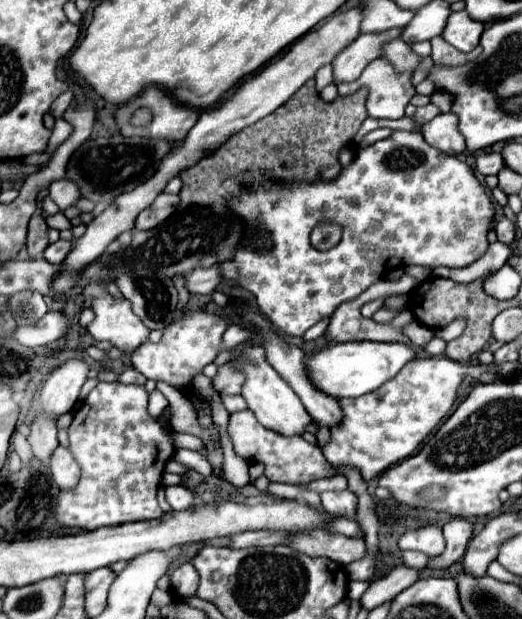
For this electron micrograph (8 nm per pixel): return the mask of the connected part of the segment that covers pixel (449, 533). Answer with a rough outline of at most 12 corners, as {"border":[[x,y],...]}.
{"border":[[451,519],[443,525],[443,555],[427,567],[445,569],[465,555],[471,523]]}

